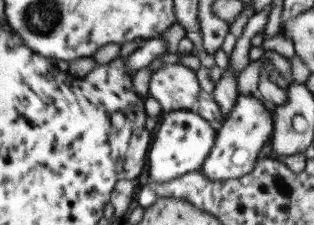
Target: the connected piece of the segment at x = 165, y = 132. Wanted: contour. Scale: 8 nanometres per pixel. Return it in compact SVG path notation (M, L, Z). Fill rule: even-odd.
M195 110L163 112L151 133L146 159L145 180L166 183L170 179L192 171L198 171L214 143L215 130L212 124L202 119Z

